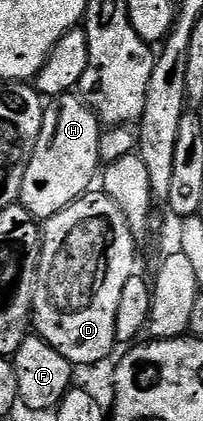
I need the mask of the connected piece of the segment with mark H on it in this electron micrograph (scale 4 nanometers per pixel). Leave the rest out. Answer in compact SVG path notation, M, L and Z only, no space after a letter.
M77 94L53 97L45 105L42 113L40 138L36 142L36 150L32 154L32 162L28 162L28 170L24 174L24 186L20 197L20 202L30 211L35 220L39 222L50 220L56 214L60 214L60 210L64 210L68 205L76 203L87 192L91 191L93 184L90 183L93 180L95 183L102 164L101 138L103 131L104 125L102 121L86 105L86 101Z

